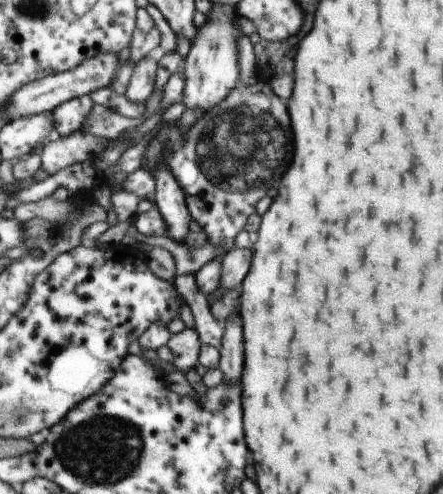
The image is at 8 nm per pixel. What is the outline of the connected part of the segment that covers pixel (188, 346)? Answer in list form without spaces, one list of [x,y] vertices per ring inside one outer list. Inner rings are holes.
[[[185,328],[170,339],[169,348],[174,354],[176,368],[184,375],[192,373],[201,361],[203,341],[197,329]]]

